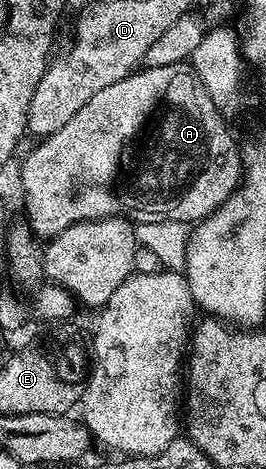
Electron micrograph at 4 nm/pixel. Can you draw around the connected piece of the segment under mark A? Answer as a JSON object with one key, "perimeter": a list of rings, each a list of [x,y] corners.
{"perimeter":[[[186,65],[166,66],[165,68],[136,69],[135,73],[122,78],[117,84],[109,84],[109,88],[101,88],[69,124],[65,124],[57,132],[46,135],[40,146],[35,146],[27,154],[23,167],[19,170],[19,186],[23,189],[23,206],[25,217],[31,224],[31,231],[40,240],[56,238],[61,232],[78,222],[98,222],[101,218],[117,218],[126,216],[128,219],[140,222],[182,222],[198,224],[208,218],[230,194],[239,189],[240,181],[245,173],[240,147],[235,146],[235,138],[227,131],[224,115],[213,104],[213,100],[199,83],[194,70]]]}

